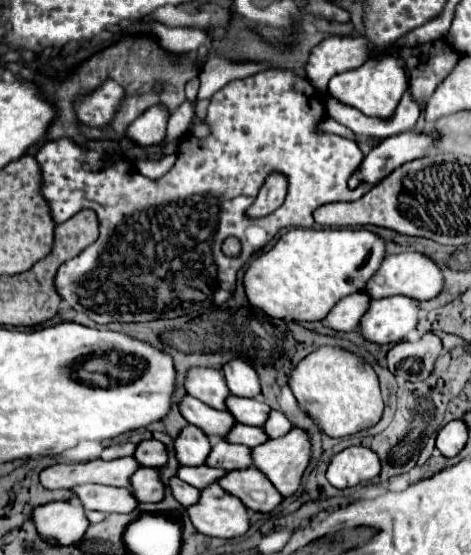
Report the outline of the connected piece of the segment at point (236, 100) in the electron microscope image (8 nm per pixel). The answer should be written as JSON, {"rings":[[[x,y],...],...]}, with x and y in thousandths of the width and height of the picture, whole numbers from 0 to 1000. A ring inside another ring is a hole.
{"rings":[[[561,128],[522,142],[497,142],[450,171],[433,214],[446,243],[425,250],[399,236],[382,250],[369,301],[335,326],[297,315],[285,297],[263,294],[263,286],[195,308],[174,294],[178,265],[144,247],[93,258],[81,268],[76,286],[89,301],[89,351],[106,366],[115,398],[132,402],[170,377],[200,377],[212,395],[208,434],[183,445],[166,463],[132,474],[119,492],[119,521],[132,539],[204,582],[361,575],[484,542],[501,521],[501,495],[514,477],[539,452],[577,434],[594,413],[662,409],[662,380],[675,369],[756,362],[777,348],[781,333],[760,333],[756,341],[739,337],[743,315],[769,297],[773,279],[764,265],[722,243],[679,236],[688,207],[692,189],[679,186],[679,171],[667,157],[654,157],[645,139],[607,128]],[[577,308],[594,308],[611,319],[607,362],[582,384],[535,395],[522,380],[535,373],[548,341]],[[531,405],[539,405],[539,445],[518,420]],[[488,423],[501,423],[514,434],[514,459],[497,467],[471,456],[471,434]]]}

